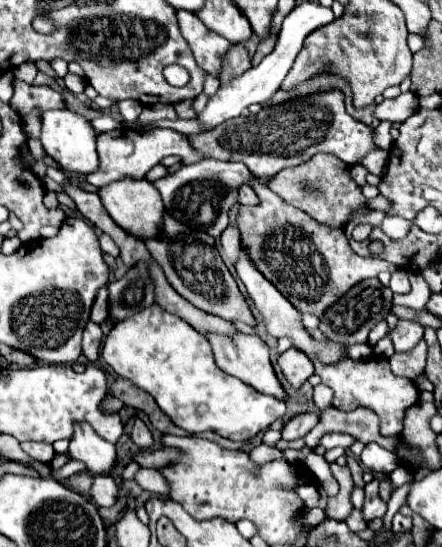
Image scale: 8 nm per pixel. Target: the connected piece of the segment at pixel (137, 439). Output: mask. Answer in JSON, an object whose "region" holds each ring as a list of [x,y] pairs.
{"region":[[[135,418],[131,438],[133,438],[133,442],[135,442],[139,448],[151,448],[151,444],[153,444],[151,432],[149,432],[149,428],[143,424],[143,420],[141,420],[141,418]]]}

